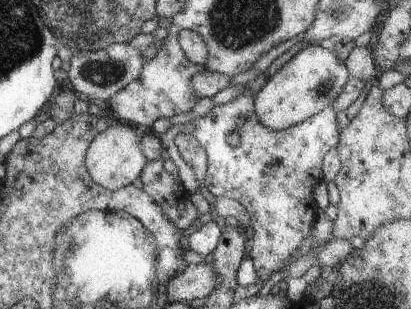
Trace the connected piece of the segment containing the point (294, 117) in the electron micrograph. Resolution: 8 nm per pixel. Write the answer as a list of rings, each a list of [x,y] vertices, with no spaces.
[[[320,45],[308,46],[286,62],[255,98],[255,114],[264,126],[275,131],[295,127],[331,107],[342,94],[350,73],[342,60]]]

